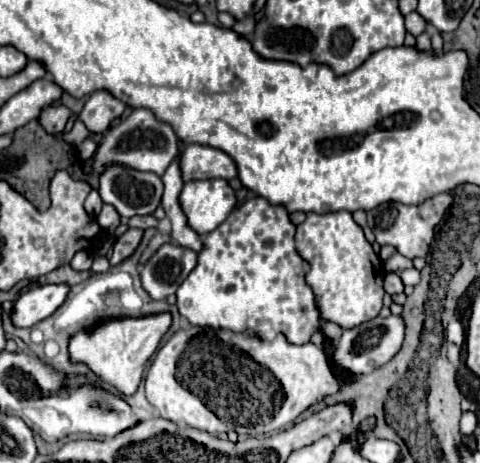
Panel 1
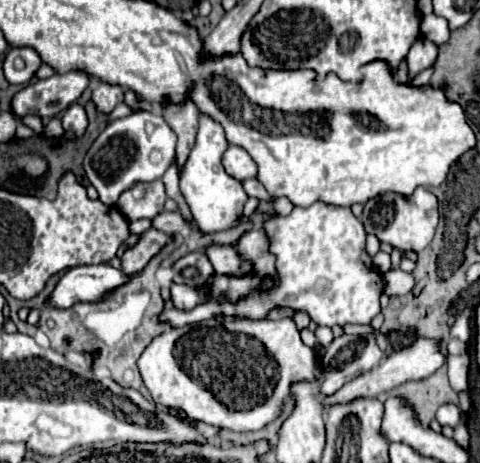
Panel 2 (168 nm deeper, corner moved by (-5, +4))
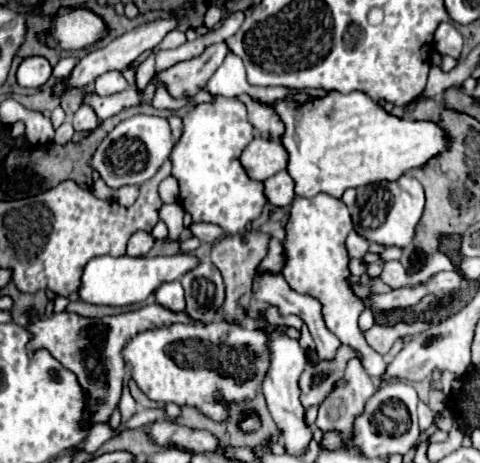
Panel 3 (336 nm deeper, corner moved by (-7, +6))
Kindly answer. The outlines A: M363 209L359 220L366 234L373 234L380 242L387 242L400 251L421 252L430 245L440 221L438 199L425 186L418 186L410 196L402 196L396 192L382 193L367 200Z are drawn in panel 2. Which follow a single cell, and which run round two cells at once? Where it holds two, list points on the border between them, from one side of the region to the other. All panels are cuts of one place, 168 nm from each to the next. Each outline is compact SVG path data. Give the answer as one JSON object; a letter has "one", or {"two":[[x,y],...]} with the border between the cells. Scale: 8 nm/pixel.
{"A":"one"}

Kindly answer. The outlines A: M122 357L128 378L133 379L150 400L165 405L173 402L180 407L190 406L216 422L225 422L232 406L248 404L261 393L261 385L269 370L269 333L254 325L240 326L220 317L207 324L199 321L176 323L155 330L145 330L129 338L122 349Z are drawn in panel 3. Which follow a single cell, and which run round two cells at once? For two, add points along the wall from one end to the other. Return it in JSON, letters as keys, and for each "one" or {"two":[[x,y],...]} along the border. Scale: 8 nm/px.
{"A":"one"}

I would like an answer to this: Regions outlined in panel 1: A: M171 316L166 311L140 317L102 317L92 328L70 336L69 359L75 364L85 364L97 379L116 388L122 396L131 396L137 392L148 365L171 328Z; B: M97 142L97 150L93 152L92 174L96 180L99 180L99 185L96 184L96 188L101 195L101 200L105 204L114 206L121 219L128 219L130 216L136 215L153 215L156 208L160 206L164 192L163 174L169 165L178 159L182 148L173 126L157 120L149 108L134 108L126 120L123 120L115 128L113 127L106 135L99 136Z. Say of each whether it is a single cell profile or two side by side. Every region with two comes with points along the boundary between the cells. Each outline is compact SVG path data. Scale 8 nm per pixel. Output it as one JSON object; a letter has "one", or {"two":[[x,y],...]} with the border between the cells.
{"A":"one","B":{"two":[[96,177],[108,163],[113,162],[144,171],[153,171],[161,177]]}}

